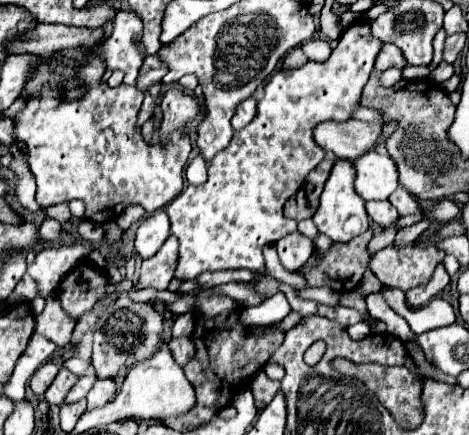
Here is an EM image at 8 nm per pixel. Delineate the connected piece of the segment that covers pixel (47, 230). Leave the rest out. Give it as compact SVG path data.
M44 216L42 224L40 224L40 236L42 236L42 240L56 240L60 236L60 222Z

